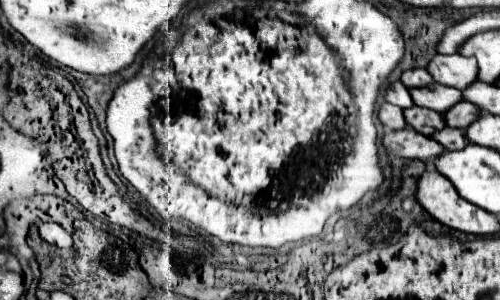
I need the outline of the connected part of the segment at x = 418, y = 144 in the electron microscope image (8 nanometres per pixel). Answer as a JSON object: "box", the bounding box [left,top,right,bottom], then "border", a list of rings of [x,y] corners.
{"box":[384,130,444,160],"border":[[[398,130],[398,132],[388,132],[384,136],[384,146],[388,154],[400,156],[400,158],[418,158],[418,160],[434,160],[444,152],[444,146],[436,142],[430,136],[418,134],[416,130]]]}

